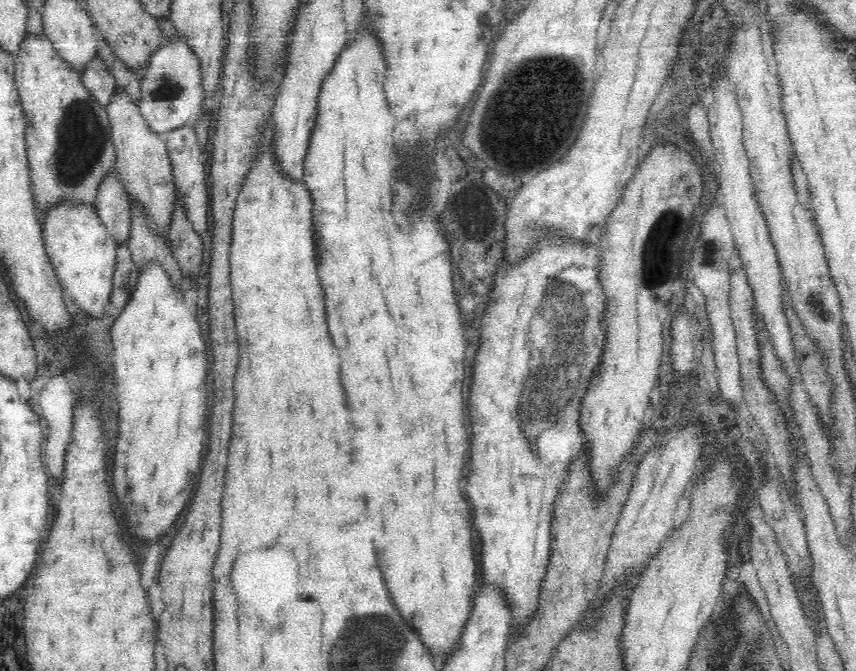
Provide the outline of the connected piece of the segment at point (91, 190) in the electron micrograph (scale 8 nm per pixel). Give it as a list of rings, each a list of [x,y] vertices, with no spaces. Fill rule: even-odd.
[[[28,31],[25,32],[21,43],[19,44],[19,49],[14,54],[15,55],[15,83],[21,98],[21,103],[23,106],[23,113],[26,122],[26,147],[28,147],[28,163],[31,177],[31,185],[33,188],[34,199],[36,200],[36,208],[38,210],[38,216],[41,218],[42,214],[47,211],[48,207],[54,207],[56,203],[92,203],[96,201],[96,194],[99,191],[99,183],[104,180],[104,176],[108,172],[112,172],[112,164],[116,163],[116,155],[114,143],[111,139],[111,124],[109,123],[109,118],[104,106],[98,104],[98,101],[92,97],[90,91],[84,86],[81,79],[80,71],[72,70],[72,67],[65,62],[64,59],[60,58],[57,54],[56,49],[53,47],[52,40],[48,39],[48,35],[41,31],[38,34],[33,34]]]

